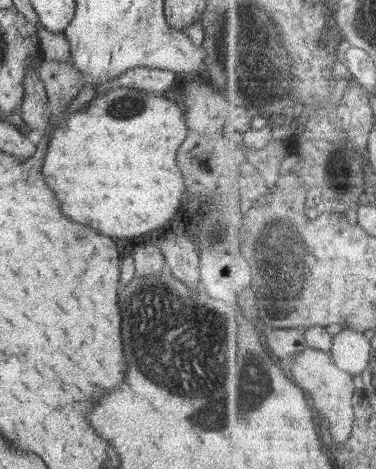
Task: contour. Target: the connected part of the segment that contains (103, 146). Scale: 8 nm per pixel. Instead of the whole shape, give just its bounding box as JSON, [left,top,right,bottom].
[41,84,187,238]

